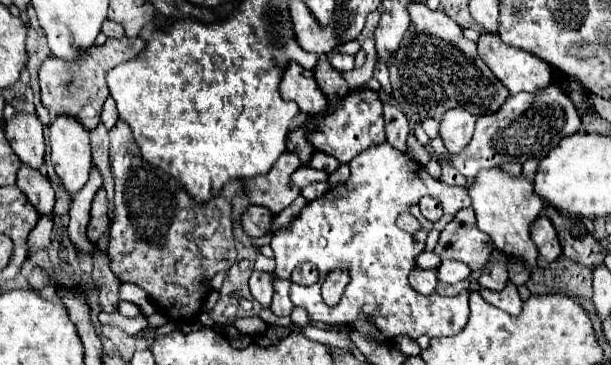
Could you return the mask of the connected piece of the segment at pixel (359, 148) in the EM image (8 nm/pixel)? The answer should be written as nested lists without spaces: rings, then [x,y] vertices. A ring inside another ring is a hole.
[[[372,90],[348,94],[346,98],[342,98],[336,112],[332,112],[332,114],[324,116],[324,120],[320,120],[318,128],[308,136],[308,140],[314,144],[316,150],[326,152],[326,154],[334,156],[336,160],[340,160],[340,164],[348,164],[354,156],[358,156],[366,148],[386,142],[382,102],[380,102],[378,94]]]

